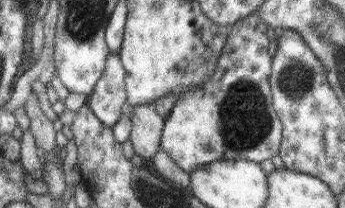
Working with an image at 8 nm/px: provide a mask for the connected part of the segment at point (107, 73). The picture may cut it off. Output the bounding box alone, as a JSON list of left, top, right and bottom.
[87,50,125,126]

